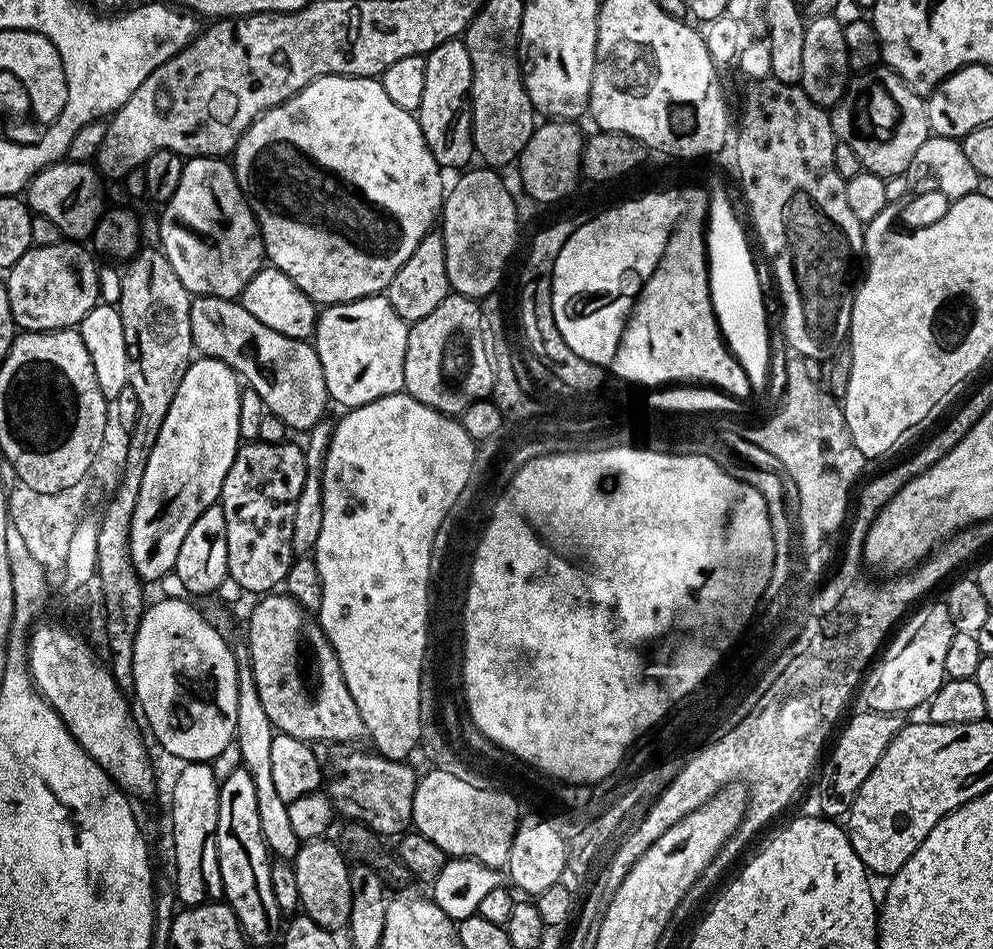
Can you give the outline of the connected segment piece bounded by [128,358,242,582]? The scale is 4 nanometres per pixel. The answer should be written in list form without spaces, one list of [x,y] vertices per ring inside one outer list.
[[[200,358],[186,370],[150,453],[141,490],[138,491],[137,505],[134,506],[133,521],[130,522],[128,554],[141,581],[159,582],[164,575],[175,569],[178,550],[190,526],[198,522],[198,514],[202,514],[202,510],[219,501],[222,482],[226,482],[234,454],[242,443],[238,430],[241,387],[241,377],[222,361]]]

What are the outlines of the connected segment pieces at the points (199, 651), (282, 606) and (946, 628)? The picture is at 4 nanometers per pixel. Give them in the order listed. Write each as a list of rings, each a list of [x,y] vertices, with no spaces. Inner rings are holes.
[[[160,598],[157,604],[149,603],[144,609],[136,630],[133,648],[134,697],[142,702],[142,710],[154,730],[154,741],[161,744],[180,762],[212,762],[236,739],[238,722],[238,670],[233,645],[224,641],[217,625],[208,621],[187,599]]]
[[[264,594],[257,600],[260,601],[253,606],[252,613],[248,616],[248,641],[246,641],[246,647],[248,650],[248,663],[252,665],[252,673],[254,674],[254,686],[258,686],[258,698],[262,698],[262,707],[266,710],[266,718],[270,718],[273,729],[277,733],[309,742],[324,741],[329,744],[355,745],[360,742],[360,739],[363,741],[367,737],[368,731],[362,722],[362,714],[358,714],[358,705],[354,703],[354,698],[350,698],[350,690],[346,690],[346,678],[342,678],[338,658],[334,654],[330,642],[324,637],[319,619],[313,618],[309,613],[305,612],[300,604],[287,594]]]
[[[921,603],[899,625],[898,631],[887,641],[882,655],[867,669],[858,692],[858,696],[864,699],[863,707],[867,711],[905,714],[904,712],[912,712],[915,708],[923,709],[932,695],[944,685],[946,654],[956,628],[950,622],[947,603],[928,603]]]

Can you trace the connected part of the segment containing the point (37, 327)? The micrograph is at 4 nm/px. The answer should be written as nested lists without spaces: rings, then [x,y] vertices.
[[[61,242],[54,246],[31,247],[14,266],[7,269],[6,283],[12,320],[17,329],[26,332],[53,332],[59,328],[76,328],[90,314],[100,300],[100,268],[92,261],[93,253],[83,248],[80,242]]]

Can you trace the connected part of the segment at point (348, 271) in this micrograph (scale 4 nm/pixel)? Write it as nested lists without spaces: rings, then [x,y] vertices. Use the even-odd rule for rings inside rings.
[[[320,76],[317,80],[311,80],[301,92],[294,94],[286,102],[271,108],[269,112],[263,112],[244,131],[238,142],[234,153],[234,171],[236,180],[240,183],[240,193],[256,218],[267,263],[282,270],[282,274],[286,274],[286,278],[290,278],[290,282],[294,282],[298,290],[302,290],[320,306],[345,304],[351,300],[360,300],[363,296],[383,293],[406,258],[410,258],[410,254],[418,250],[418,242],[422,242],[422,238],[433,231],[446,195],[446,183],[440,177],[441,166],[426,146],[419,119],[413,113],[402,110],[402,106],[394,106],[394,101],[386,95],[386,90],[382,90],[379,79],[370,76]]]

